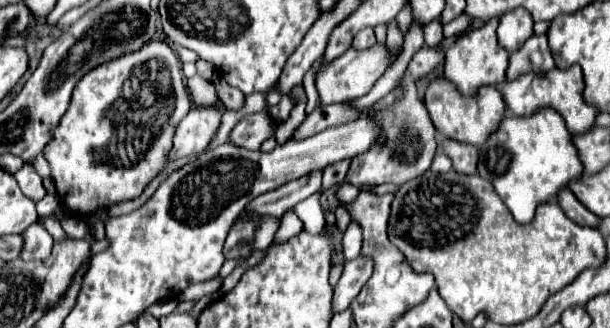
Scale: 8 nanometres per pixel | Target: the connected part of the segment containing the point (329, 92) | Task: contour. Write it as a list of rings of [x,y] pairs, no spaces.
[[[373,44],[371,48],[365,48],[365,50],[355,50],[355,48],[349,48],[341,58],[337,58],[335,62],[331,62],[329,66],[325,66],[317,80],[315,80],[315,86],[317,86],[317,92],[319,92],[319,104],[339,104],[339,102],[345,102],[345,100],[351,100],[351,98],[359,98],[359,96],[365,96],[373,84],[387,72],[389,66],[393,66],[393,62],[399,58],[403,48],[389,48],[387,44]]]

